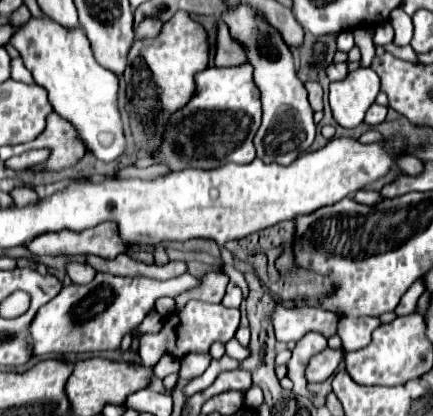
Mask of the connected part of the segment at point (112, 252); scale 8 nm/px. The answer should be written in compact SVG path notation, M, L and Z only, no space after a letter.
M103 222L101 226L95 226L93 230L83 230L81 234L73 234L71 230L61 230L53 234L43 234L27 242L27 250L35 256L87 256L95 254L101 258L115 258L117 254L125 252L125 246L117 242L117 234L113 234L113 224Z

